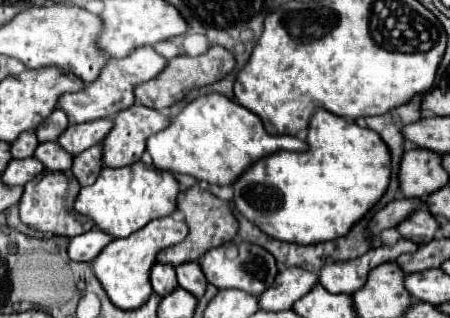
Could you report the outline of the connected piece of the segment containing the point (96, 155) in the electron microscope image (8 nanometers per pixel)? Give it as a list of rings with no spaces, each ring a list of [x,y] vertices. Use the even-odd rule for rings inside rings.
[[[94,145],[74,157],[72,173],[82,187],[92,185],[100,173],[100,169],[102,169],[102,145]]]

